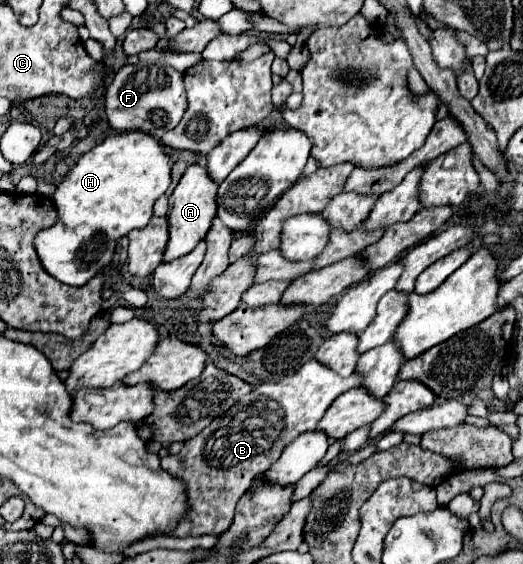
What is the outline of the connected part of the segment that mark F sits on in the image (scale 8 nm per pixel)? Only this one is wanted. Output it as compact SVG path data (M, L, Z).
M141 62L135 66L123 66L115 74L113 82L107 86L107 92L105 92L107 120L109 120L109 126L117 132L145 132L159 140L169 128L175 128L181 122L185 108L187 108L187 96L185 96L185 86L183 86L183 74L167 64L157 64L151 68L143 66Z

